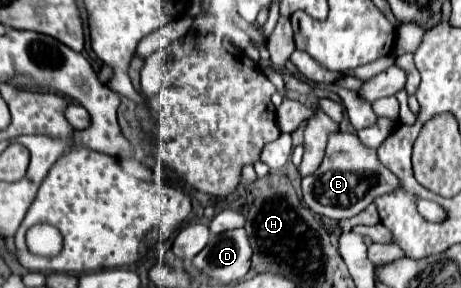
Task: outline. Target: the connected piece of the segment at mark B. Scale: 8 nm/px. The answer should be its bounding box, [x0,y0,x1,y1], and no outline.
[302,131,398,219]

